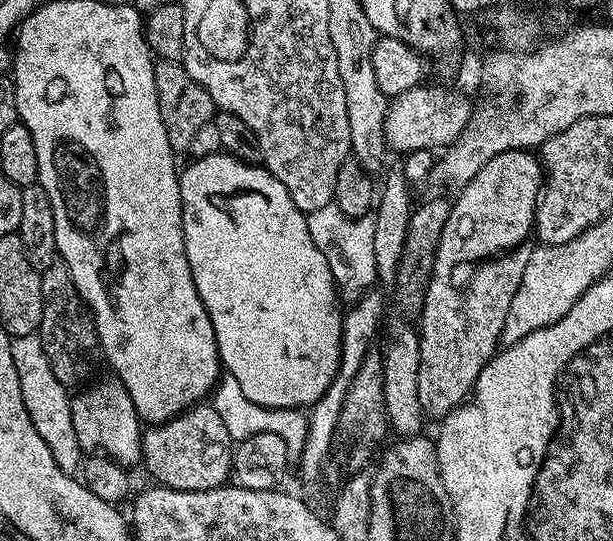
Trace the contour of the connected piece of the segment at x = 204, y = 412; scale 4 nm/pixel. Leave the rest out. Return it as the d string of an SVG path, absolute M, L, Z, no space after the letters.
M203 401L167 423L150 425L142 432L141 462L155 475L157 482L177 491L207 491L223 486L231 478L234 466L232 440L223 418L209 402Z

